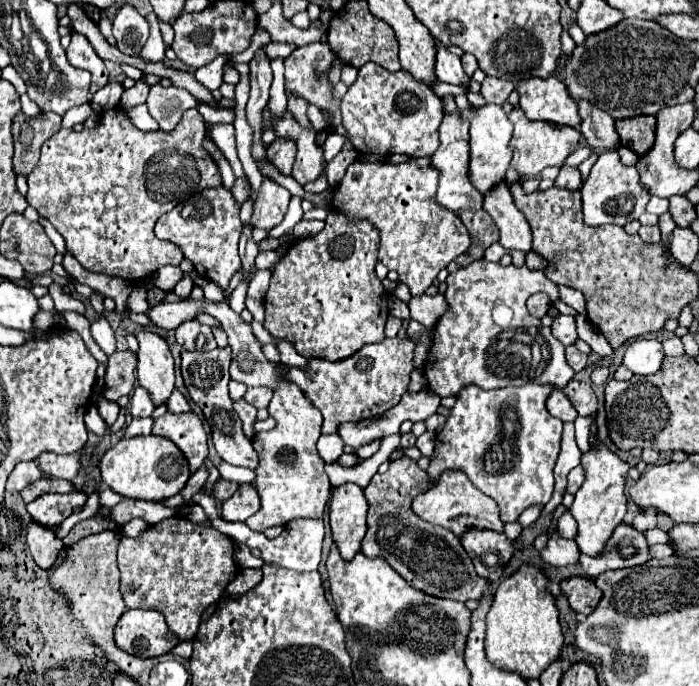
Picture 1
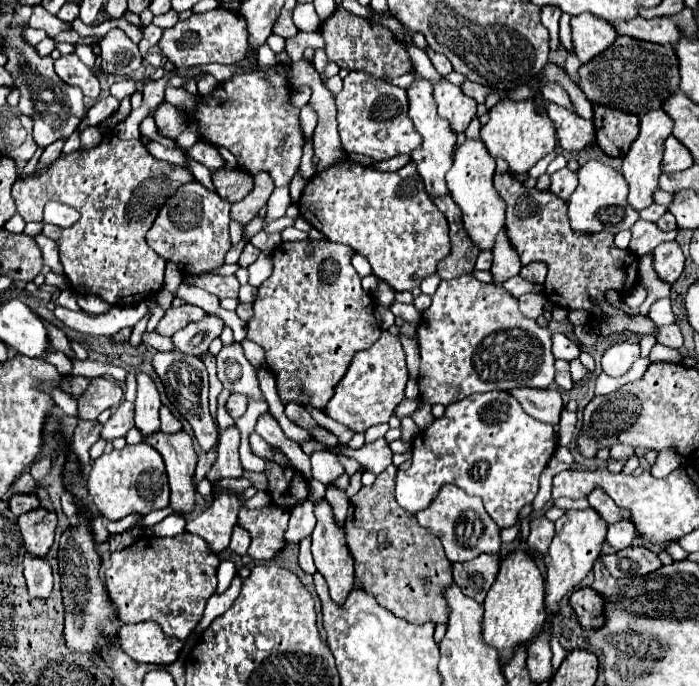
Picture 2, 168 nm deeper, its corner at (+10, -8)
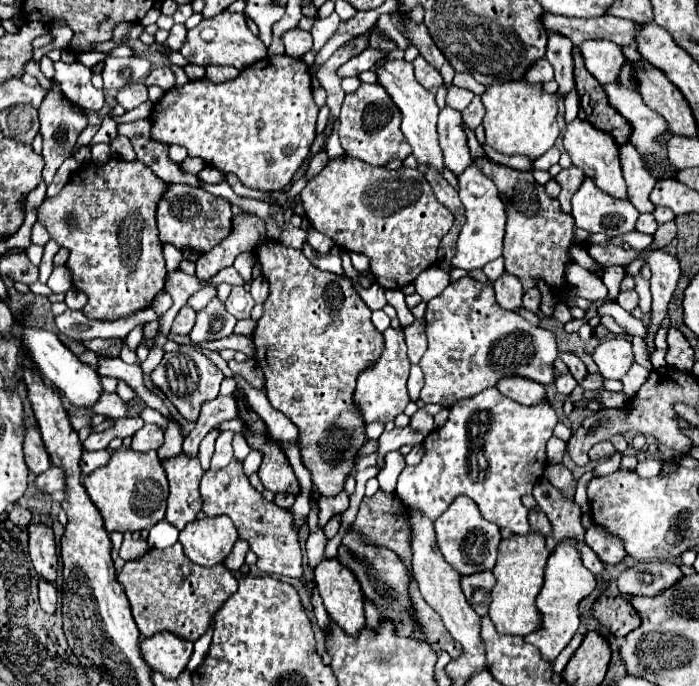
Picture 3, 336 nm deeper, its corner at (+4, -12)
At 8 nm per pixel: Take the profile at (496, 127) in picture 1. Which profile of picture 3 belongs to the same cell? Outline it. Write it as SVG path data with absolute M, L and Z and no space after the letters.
M473 164L459 176L459 198L465 206L465 224L459 232L459 240L455 246L455 256L451 258L451 268L463 268L463 270L473 270L473 268L483 268L487 262L495 260L503 252L503 236L505 236L505 206L499 200L495 184L479 172Z

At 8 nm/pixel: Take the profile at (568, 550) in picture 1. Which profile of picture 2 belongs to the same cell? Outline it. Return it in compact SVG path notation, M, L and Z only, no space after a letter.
M533 518L531 520L531 534L527 538L527 548L533 554L541 554L545 556L549 550L549 544L555 536L555 524L547 518Z

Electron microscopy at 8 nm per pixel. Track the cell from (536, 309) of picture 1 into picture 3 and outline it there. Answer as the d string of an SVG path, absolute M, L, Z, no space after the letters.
M529 288L523 296L523 306L531 312L537 312L539 310L539 304L541 304L541 292L539 288Z

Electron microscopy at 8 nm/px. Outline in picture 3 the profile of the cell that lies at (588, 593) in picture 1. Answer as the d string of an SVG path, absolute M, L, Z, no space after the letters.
M601 596L593 606L593 614L615 636L627 636L641 624L641 618L631 606L631 602L621 596L617 598Z

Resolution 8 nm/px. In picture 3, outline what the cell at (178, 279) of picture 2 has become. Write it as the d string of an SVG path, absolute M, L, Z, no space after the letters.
M163 242L161 246L163 246L163 256L165 256L165 262L167 262L167 270L177 270L179 268L179 262L183 260L181 250L175 248L169 242Z

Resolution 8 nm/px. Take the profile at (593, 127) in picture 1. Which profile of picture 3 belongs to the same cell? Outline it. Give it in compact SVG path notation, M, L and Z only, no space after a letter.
M545 58L537 60L535 64L531 64L527 68L527 72L525 72L525 80L531 82L531 84L535 84L535 82L543 84L543 82L551 80L551 76L553 76L553 68L551 68L551 64Z

